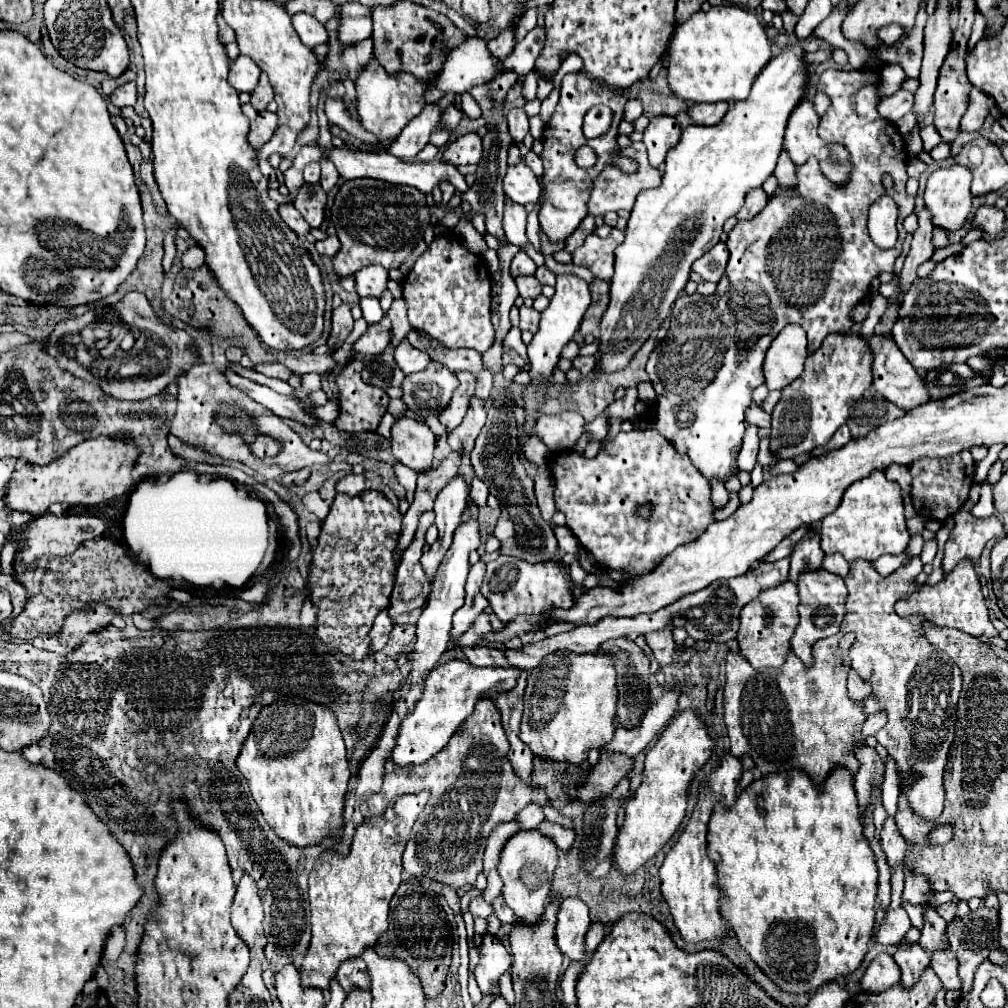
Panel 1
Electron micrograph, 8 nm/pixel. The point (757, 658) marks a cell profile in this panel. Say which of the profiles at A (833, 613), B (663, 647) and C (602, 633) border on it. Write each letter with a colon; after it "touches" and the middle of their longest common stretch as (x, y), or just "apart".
A: touches (798, 616)
B: apart
C: touches (750, 601)

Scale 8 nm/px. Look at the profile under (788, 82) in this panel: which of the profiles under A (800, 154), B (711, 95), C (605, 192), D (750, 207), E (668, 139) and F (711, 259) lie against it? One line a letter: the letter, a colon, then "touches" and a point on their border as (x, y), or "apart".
A: touches (795, 106)
B: touches (755, 80)
C: touches (648, 188)
D: touches (745, 196)
E: touches (671, 148)
F: touches (703, 255)

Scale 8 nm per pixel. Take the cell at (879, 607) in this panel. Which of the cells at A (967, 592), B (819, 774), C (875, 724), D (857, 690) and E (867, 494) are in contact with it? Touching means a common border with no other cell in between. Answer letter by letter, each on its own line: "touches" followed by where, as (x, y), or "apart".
A: touches (909, 614)
B: touches (851, 645)
C: touches (884, 721)
D: touches (862, 679)
E: touches (861, 560)

